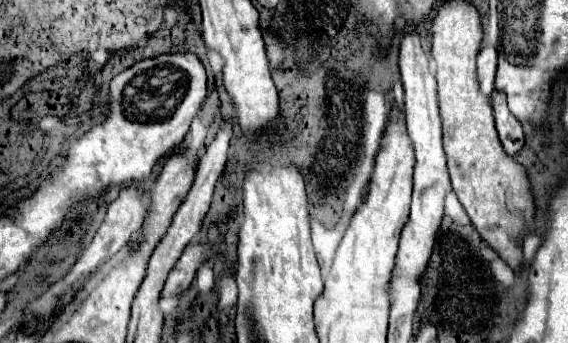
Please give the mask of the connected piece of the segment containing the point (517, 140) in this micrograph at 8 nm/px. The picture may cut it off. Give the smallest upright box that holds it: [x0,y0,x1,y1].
[491,89,525,155]

